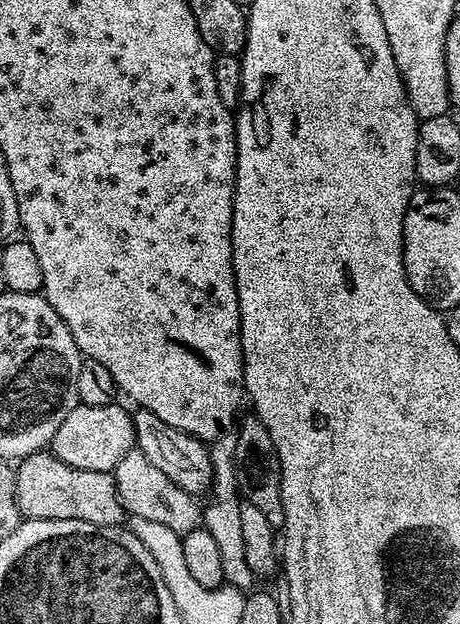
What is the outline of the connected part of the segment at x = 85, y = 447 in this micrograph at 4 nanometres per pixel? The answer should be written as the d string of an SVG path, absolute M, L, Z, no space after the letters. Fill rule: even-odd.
M78 404L71 412L67 412L67 420L59 424L51 443L51 453L63 464L71 464L71 468L87 468L91 472L112 472L117 469L119 460L127 456L127 452L134 449L136 440L133 427L133 415L125 411L121 404L111 406L83 406Z

